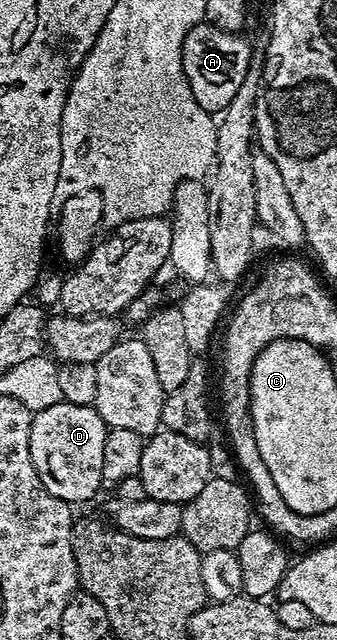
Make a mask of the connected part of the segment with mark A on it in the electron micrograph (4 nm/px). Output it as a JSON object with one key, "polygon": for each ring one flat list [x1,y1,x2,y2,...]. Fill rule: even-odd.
{"polygon":[[195,26,184,41,184,71,188,83,194,92,194,100,198,100,200,107,209,112,223,112,228,109,234,96,238,96,238,88,242,88,242,80,246,80,253,60,252,46,244,36,227,34,215,26]]}

